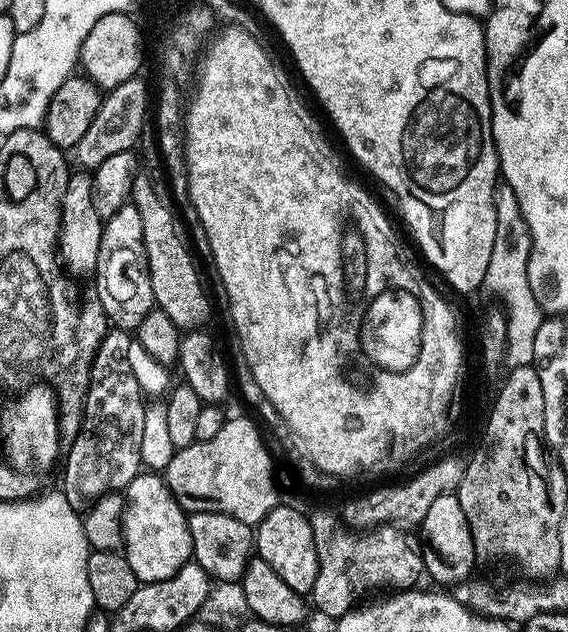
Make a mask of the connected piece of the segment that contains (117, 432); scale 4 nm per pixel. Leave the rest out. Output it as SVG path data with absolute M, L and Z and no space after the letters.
M111 327L109 331L102 341L97 341L94 358L90 362L90 384L86 388L86 404L82 408L82 428L76 439L69 441L70 449L67 452L65 449L64 452L66 469L62 472L60 490L68 498L70 505L79 510L93 504L106 492L122 492L144 468L141 443L144 442L148 400L140 382L136 382L136 374L132 374L132 365L128 362L128 354L135 341L127 329Z

